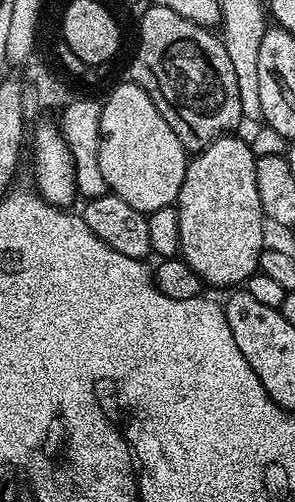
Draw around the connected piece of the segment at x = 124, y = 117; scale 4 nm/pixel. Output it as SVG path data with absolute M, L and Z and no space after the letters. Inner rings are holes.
M120 84L108 97L103 97L100 110L100 149L98 162L111 195L130 202L134 210L150 213L175 205L182 190L182 178L188 169L189 153L158 114L158 106L138 85Z

